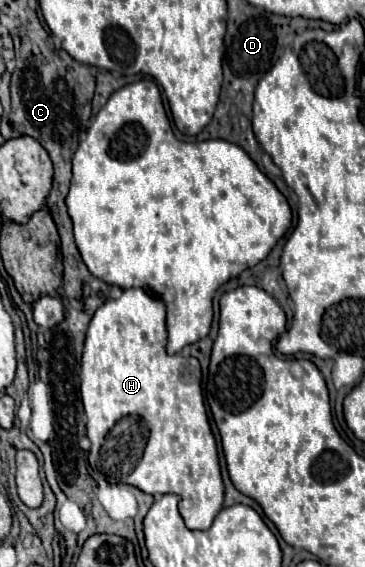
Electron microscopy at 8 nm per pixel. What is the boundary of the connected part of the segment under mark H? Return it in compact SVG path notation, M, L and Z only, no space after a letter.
M129 288L123 290L123 294L119 298L107 300L103 306L97 308L89 330L87 330L87 338L85 338L85 348L83 348L83 360L81 360L81 396L83 396L83 406L85 406L85 414L87 414L87 436L91 440L91 450L89 450L89 466L97 472L103 474L103 478L111 484L123 482L123 484L131 484L137 486L139 490L143 490L145 494L179 494L181 502L179 502L179 512L185 520L185 526L191 530L207 530L213 522L213 518L217 516L217 512L223 506L223 480L221 480L221 468L219 468L219 456L217 456L217 444L215 444L215 436L211 432L209 426L209 418L207 418L207 410L203 404L203 394L201 394L201 384L197 380L187 382L185 378L189 376L185 366L187 360L179 354L169 356L165 352L165 344L167 344L167 330L165 330L165 304L163 300L155 298L153 294L145 292L143 288Z

